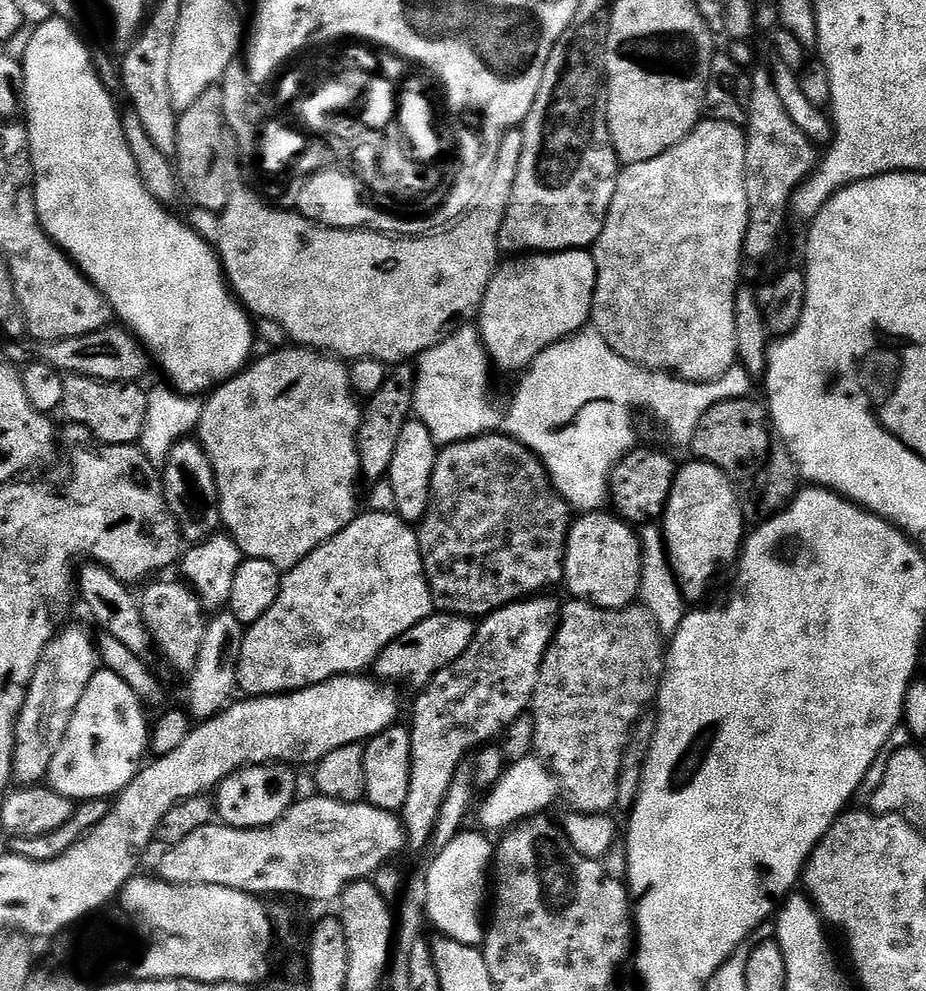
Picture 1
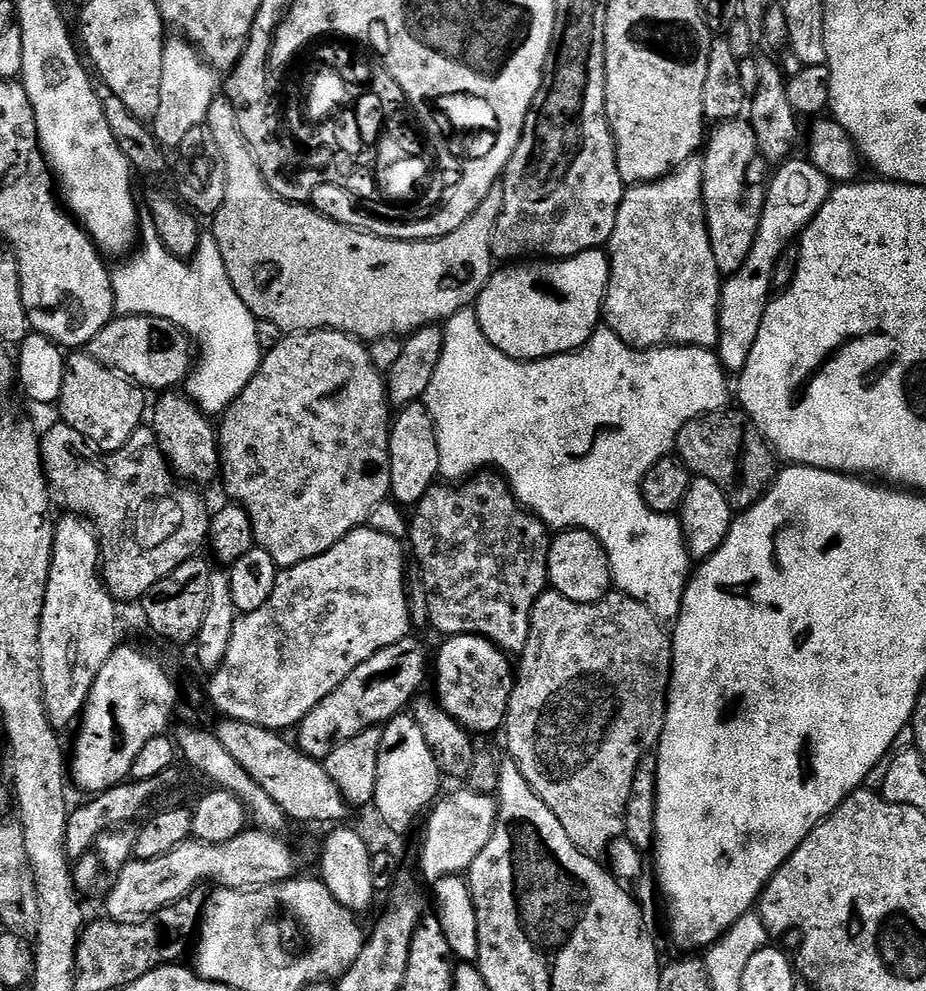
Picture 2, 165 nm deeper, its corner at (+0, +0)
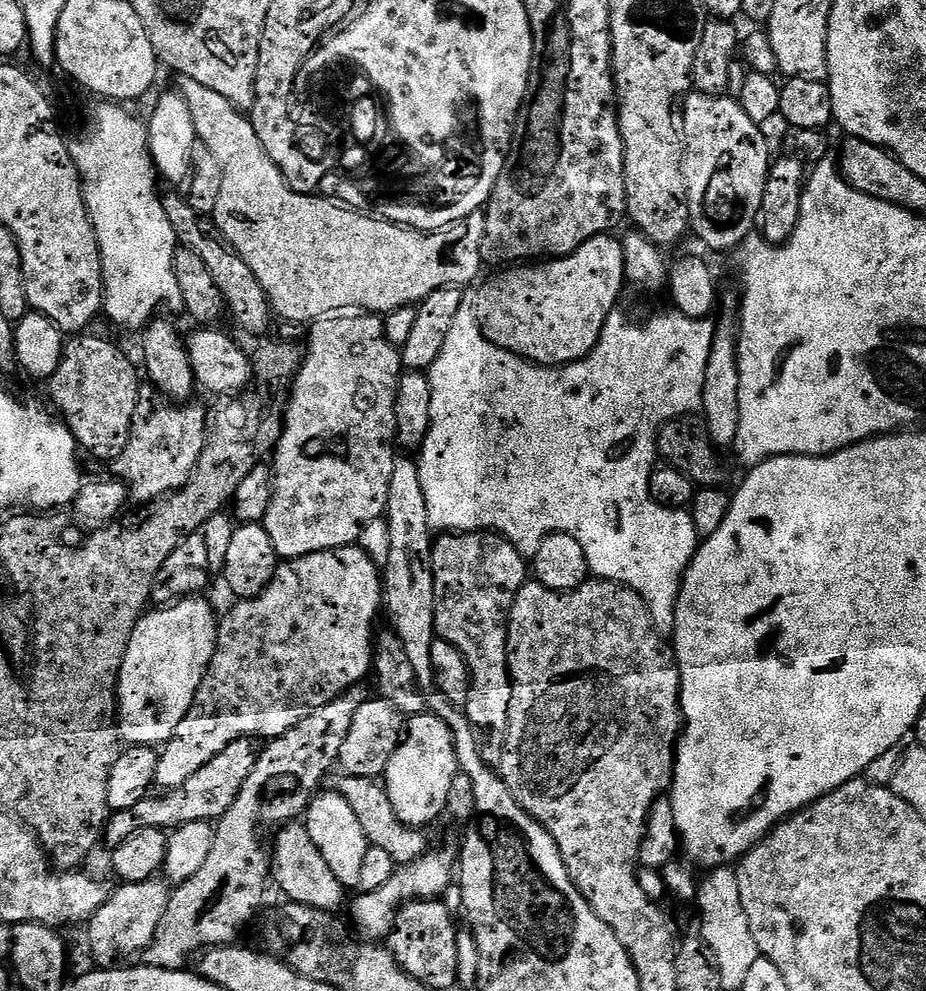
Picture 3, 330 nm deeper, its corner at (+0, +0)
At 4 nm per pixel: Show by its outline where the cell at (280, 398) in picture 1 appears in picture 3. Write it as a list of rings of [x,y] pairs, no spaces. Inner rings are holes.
[[[333,314],[315,321],[307,332],[308,344],[306,343],[304,348],[304,360],[292,382],[288,410],[282,416],[284,431],[280,433],[280,440],[270,456],[270,467],[274,475],[272,497],[270,498],[270,510],[266,510],[262,521],[266,534],[270,534],[270,542],[274,542],[274,550],[281,561],[302,558],[306,554],[314,554],[331,548],[353,547],[359,541],[362,530],[366,530],[370,522],[381,519],[386,513],[386,498],[390,498],[390,477],[398,455],[394,402],[400,385],[402,365],[399,347],[387,340],[384,320],[376,314]]]

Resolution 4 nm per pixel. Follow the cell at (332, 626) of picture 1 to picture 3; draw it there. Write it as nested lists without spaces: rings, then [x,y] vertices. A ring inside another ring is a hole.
[[[359,546],[331,548],[314,554],[306,554],[302,558],[277,563],[274,578],[268,583],[266,590],[262,590],[260,596],[251,596],[249,600],[236,602],[236,605],[219,621],[216,630],[216,653],[212,655],[210,666],[198,686],[198,694],[194,698],[186,718],[182,718],[182,722],[178,722],[178,730],[174,730],[172,737],[159,749],[160,757],[158,758],[155,787],[160,790],[183,788],[186,778],[190,778],[190,774],[202,770],[202,766],[206,766],[206,762],[210,762],[210,758],[222,754],[222,750],[226,750],[226,746],[230,746],[230,742],[249,738],[259,738],[261,741],[267,742],[278,738],[282,734],[286,734],[286,730],[298,726],[298,722],[302,722],[302,718],[314,714],[314,710],[318,710],[318,706],[326,706],[326,702],[338,698],[350,688],[357,687],[361,683],[360,679],[368,671],[369,675],[374,668],[374,633],[377,631],[376,619],[379,616],[381,619],[382,616],[383,603],[384,581],[381,569],[370,558],[370,554],[363,552]]]

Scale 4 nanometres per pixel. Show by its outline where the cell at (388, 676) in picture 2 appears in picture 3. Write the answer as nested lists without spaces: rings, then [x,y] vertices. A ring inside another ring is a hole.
[[[357,686],[348,689],[338,698],[334,698],[330,702],[326,702],[326,706],[318,706],[318,710],[314,710],[314,714],[310,714],[306,718],[302,718],[302,722],[298,722],[298,726],[294,726],[290,730],[286,730],[286,734],[282,734],[278,738],[267,741],[259,749],[256,761],[254,762],[254,770],[250,770],[250,778],[246,778],[246,782],[242,785],[242,790],[238,794],[238,798],[234,798],[234,806],[230,806],[230,810],[226,810],[226,814],[222,814],[222,818],[215,821],[214,827],[214,846],[210,846],[210,854],[206,854],[206,862],[202,862],[202,866],[194,874],[190,874],[190,878],[186,882],[175,885],[174,891],[169,895],[168,905],[166,906],[166,914],[162,914],[162,918],[158,922],[158,930],[154,934],[154,938],[150,942],[150,946],[144,949],[142,953],[143,963],[149,968],[165,968],[166,970],[181,971],[185,967],[184,964],[188,960],[188,956],[195,957],[197,954],[203,953],[210,948],[223,948],[232,946],[237,943],[236,940],[240,936],[240,931],[251,922],[256,916],[256,911],[264,904],[264,891],[267,890],[268,884],[270,888],[270,852],[266,847],[266,840],[260,837],[260,831],[263,828],[275,829],[277,826],[283,826],[289,822],[296,822],[301,819],[308,811],[308,805],[312,803],[314,793],[321,787],[320,783],[324,780],[324,775],[339,761],[340,751],[342,750],[342,738],[346,738],[346,734],[350,734],[350,722],[354,722],[354,714],[358,714],[358,706],[362,706],[362,702],[366,699],[366,692],[363,687]]]

